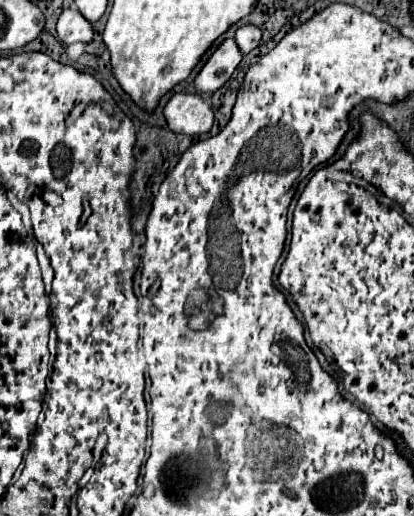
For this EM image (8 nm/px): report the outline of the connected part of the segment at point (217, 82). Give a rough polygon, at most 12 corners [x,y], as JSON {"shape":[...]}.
{"shape":[[224,39],[194,79],[202,93],[222,87],[242,61]]}

